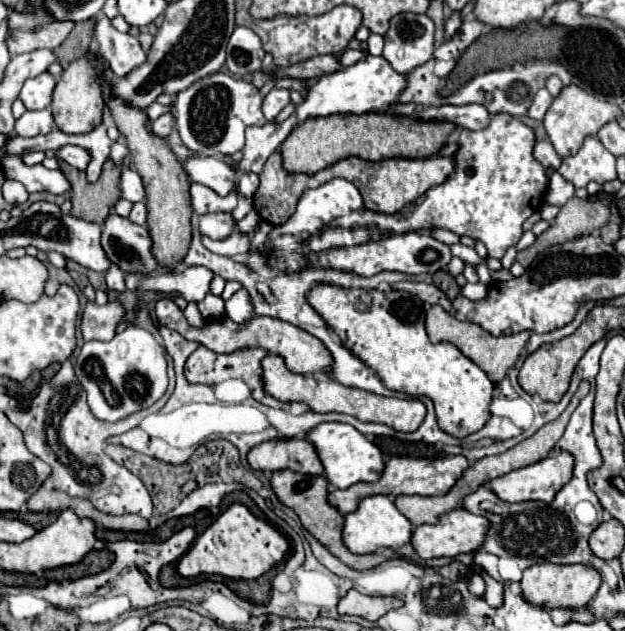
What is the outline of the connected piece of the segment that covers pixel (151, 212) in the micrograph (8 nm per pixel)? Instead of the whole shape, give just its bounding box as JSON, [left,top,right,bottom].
[106,99,192,269]

